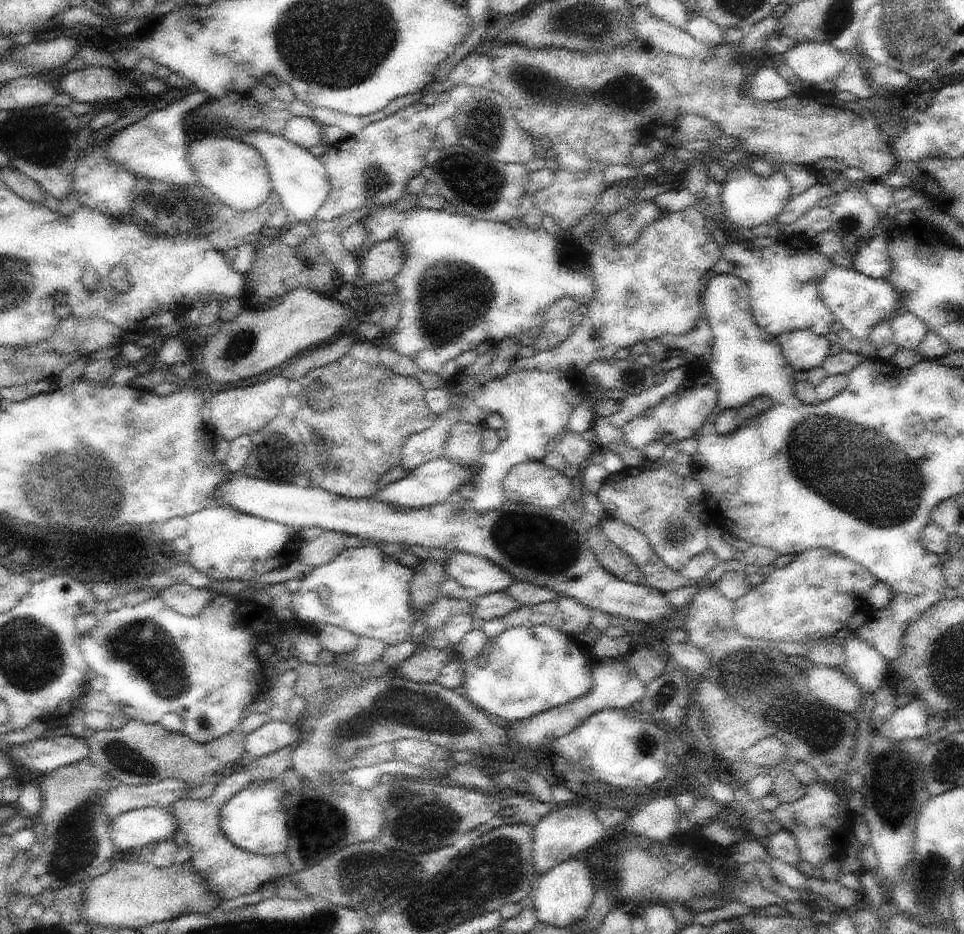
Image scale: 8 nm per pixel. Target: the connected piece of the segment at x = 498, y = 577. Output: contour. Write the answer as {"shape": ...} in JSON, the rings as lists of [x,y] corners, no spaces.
{"shape":[[[445,551],[445,571],[464,588],[475,588],[478,595],[505,591],[516,582],[487,558],[463,552]]]}

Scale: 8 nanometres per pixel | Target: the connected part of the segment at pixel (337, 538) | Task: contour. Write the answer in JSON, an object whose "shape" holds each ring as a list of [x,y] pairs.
{"shape":[[[324,531],[316,540],[309,543],[302,543],[300,562],[312,568],[329,564],[336,556],[340,556],[344,546],[342,532]]]}

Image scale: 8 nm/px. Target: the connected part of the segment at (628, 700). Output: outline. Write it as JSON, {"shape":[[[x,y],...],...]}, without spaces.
{"shape":[[[603,658],[594,659],[593,668],[593,687],[584,696],[573,700],[572,703],[551,708],[549,711],[540,713],[538,716],[529,718],[525,721],[504,722],[504,726],[511,730],[515,736],[517,747],[534,752],[541,747],[550,744],[551,736],[563,737],[569,735],[579,725],[583,725],[587,718],[602,712],[604,709],[627,709],[630,710],[637,700],[640,700],[645,693],[645,684],[640,680],[636,671],[620,659]]]}

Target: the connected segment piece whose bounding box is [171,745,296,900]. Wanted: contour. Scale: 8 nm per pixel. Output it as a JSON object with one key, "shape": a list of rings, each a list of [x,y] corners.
{"shape":[[[288,745],[272,754],[255,758],[248,768],[240,769],[231,774],[226,780],[220,781],[213,790],[210,798],[193,799],[188,797],[176,801],[171,808],[173,816],[177,818],[179,828],[186,833],[187,842],[191,846],[191,863],[195,871],[203,876],[207,887],[215,892],[220,899],[228,900],[246,896],[260,890],[260,887],[272,879],[284,876],[291,872],[290,861],[285,854],[281,855],[255,855],[254,853],[238,848],[225,835],[220,826],[220,809],[242,789],[245,789],[252,780],[261,782],[263,779],[278,778],[285,771],[293,768],[293,750],[296,745]]]}

